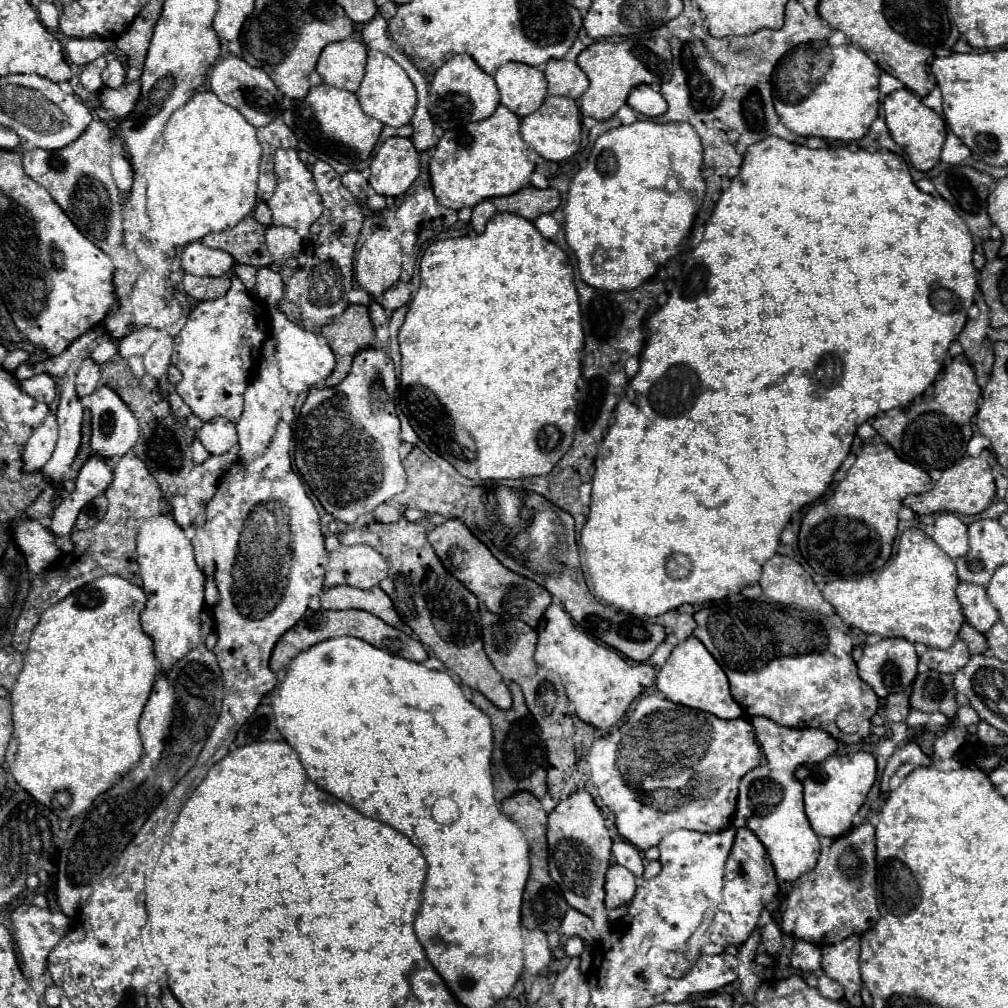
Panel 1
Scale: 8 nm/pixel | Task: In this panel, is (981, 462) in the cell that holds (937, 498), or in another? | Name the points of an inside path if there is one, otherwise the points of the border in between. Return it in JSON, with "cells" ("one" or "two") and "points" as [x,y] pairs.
{"cells":"one","points":[[942,498],[958,491]]}

